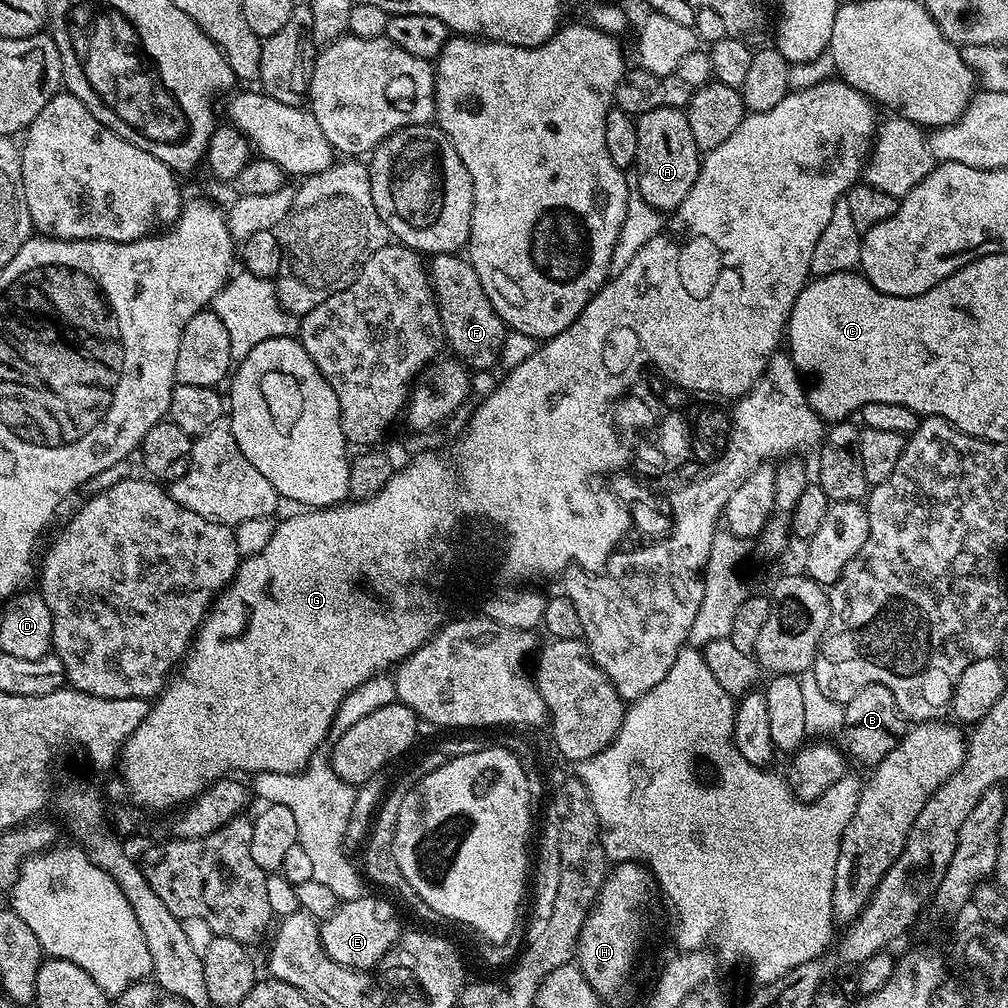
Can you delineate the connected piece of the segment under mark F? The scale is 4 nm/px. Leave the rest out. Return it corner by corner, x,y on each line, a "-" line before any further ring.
441,252
430,260
430,279
436,293
436,303
440,310
440,322
444,326
447,343
457,357
469,369
492,368
501,363
501,352
506,335
506,325
494,310
474,266
460,254

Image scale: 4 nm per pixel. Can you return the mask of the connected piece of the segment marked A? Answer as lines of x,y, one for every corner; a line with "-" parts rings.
683,107
652,108
635,117
635,128
635,187
649,206
663,214
671,214
684,201
686,194
690,194
690,186
694,186
700,173
702,149
694,142
694,134
690,134
687,111

